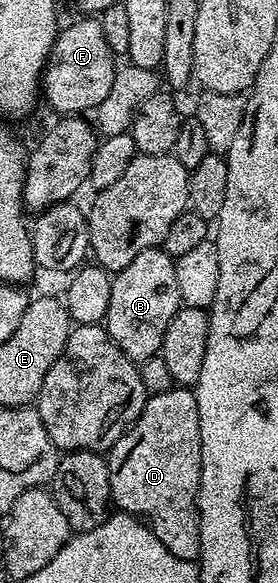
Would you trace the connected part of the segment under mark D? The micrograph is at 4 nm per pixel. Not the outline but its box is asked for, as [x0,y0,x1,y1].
[107,387,201,561]

